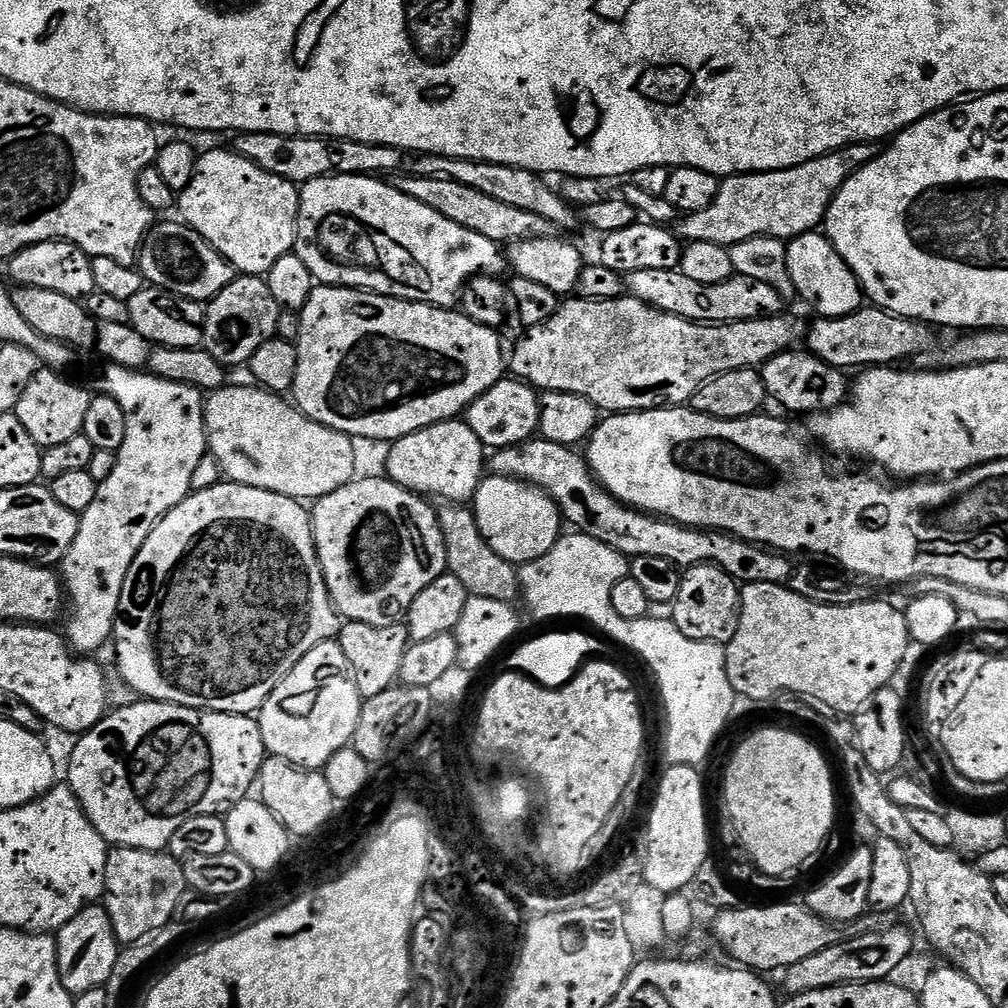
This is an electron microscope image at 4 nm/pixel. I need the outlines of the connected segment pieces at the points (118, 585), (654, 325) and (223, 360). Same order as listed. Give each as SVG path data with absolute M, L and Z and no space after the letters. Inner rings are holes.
M105 363L103 367L104 368L98 369L97 372L93 374L90 388L93 393L114 398L114 402L118 402L118 406L122 406L122 414L126 414L126 438L122 438L122 446L116 451L116 461L114 462L114 470L110 470L110 478L99 481L94 502L90 502L90 506L80 516L78 534L74 538L70 550L62 561L62 569L64 568L64 572L62 571L62 588L66 593L67 607L68 604L72 607L68 612L68 632L66 631L66 640L67 643L80 654L96 654L92 652L98 651L104 643L109 643L109 641L112 640L112 627L116 621L116 615L120 613L122 582L126 582L126 574L130 570L130 566L134 562L138 550L142 550L142 542L146 542L146 538L152 533L152 527L154 527L167 512L174 510L174 506L181 504L193 491L192 479L194 478L194 470L198 470L198 462L202 462L202 458L208 452L208 435L204 429L205 397L202 395L201 389L191 388L182 382L170 382L161 376L153 376L152 373L147 370L123 368L117 364L109 363Z
M623 295L616 300L585 300L583 298L568 298L561 303L549 320L546 320L527 329L525 336L516 344L516 349L510 352L510 372L515 379L523 380L531 384L537 390L550 392L569 392L585 396L597 409L608 414L617 412L642 412L646 408L666 408L669 406L684 406L691 401L693 394L699 390L710 378L714 378L723 372L738 370L739 368L759 369L770 358L774 358L779 352L791 349L796 340L796 324L788 317L788 314L778 316L764 316L760 320L733 320L727 324L709 324L695 320L684 320L669 312L663 312L657 308L651 308L646 302L636 300L633 296Z
M237 275L212 300L207 301L204 310L204 342L203 349L209 352L219 364L247 365L248 360L262 346L262 342L276 336L278 318L281 307L274 294L270 294L267 279L259 276Z

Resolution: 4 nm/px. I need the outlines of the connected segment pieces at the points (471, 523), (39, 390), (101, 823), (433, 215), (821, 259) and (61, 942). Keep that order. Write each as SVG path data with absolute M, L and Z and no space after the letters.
M448 502L438 512L442 538L446 546L446 558L448 559L447 571L462 586L466 586L469 596L481 596L482 598L494 598L498 602L515 601L518 596L518 572L509 562L502 559L482 538L482 534L476 525L476 518L468 506L461 506L456 502Z
M56 370L37 372L16 407L15 414L22 426L26 426L26 434L34 438L41 450L67 442L69 438L81 435L84 430L86 406L90 406L92 396L87 387L79 388L74 381L64 376L67 375Z
M143 698L135 701L137 704L128 704L125 708L109 711L90 731L83 733L80 740L72 748L72 757L68 760L68 777L66 783L73 794L78 798L80 808L87 814L88 820L102 834L104 841L110 846L117 848L137 848L147 852L162 852L167 849L170 838L174 838L174 830L186 818L191 816L218 816L227 813L233 804L239 804L241 800L253 791L257 783L260 768L264 765L266 753L264 750L264 739L260 729L259 719L251 715L235 716L229 712L205 712L199 708L183 708L177 704L167 704L157 700L145 700Z
M375 175L370 176L319 176L308 181L300 188L300 205L296 219L296 247L294 255L302 258L310 270L313 281L324 286L338 288L359 288L366 292L377 292L379 296L393 296L399 300L413 300L419 304L433 304L436 308L452 308L457 303L460 290L464 283L475 276L499 277L500 271L505 271L506 256L501 245L495 244L490 238L482 238L482 234L474 234L474 230L466 230L466 226L458 226L458 222L450 222L438 210L430 210L430 206L422 206L414 198L402 194L395 183L385 182Z
M823 231L803 232L787 241L788 253L786 266L790 270L790 278L796 287L797 297L805 300L816 311L820 318L838 318L856 312L865 303L866 297L858 278L846 266L846 262L834 250L827 235Z
M103 906L82 909L55 933L54 939L60 981L73 998L107 985L110 974L114 974L114 962L118 962L122 945L114 934L108 912Z

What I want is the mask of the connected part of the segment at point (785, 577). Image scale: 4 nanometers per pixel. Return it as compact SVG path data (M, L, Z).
M533 438L514 446L495 449L490 456L490 472L494 476L523 480L533 488L542 489L556 504L565 525L573 524L577 533L594 538L623 556L666 558L666 562L675 564L681 570L692 568L695 564L713 564L741 585L782 586L820 604L858 604L869 599L870 592L863 588L863 583L847 584L843 575L819 576L810 565L795 564L791 555L752 544L729 532L687 528L685 524L676 524L672 520L629 508L596 483L587 459L576 452L579 451L575 447L566 444Z

